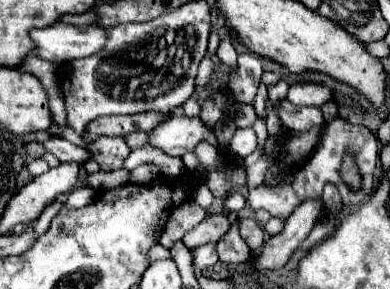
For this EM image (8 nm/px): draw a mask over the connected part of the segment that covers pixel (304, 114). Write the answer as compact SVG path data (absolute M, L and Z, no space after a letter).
M287 98L275 104L275 114L281 120L281 126L293 132L307 132L313 126L323 126L323 114L317 106L295 106Z

